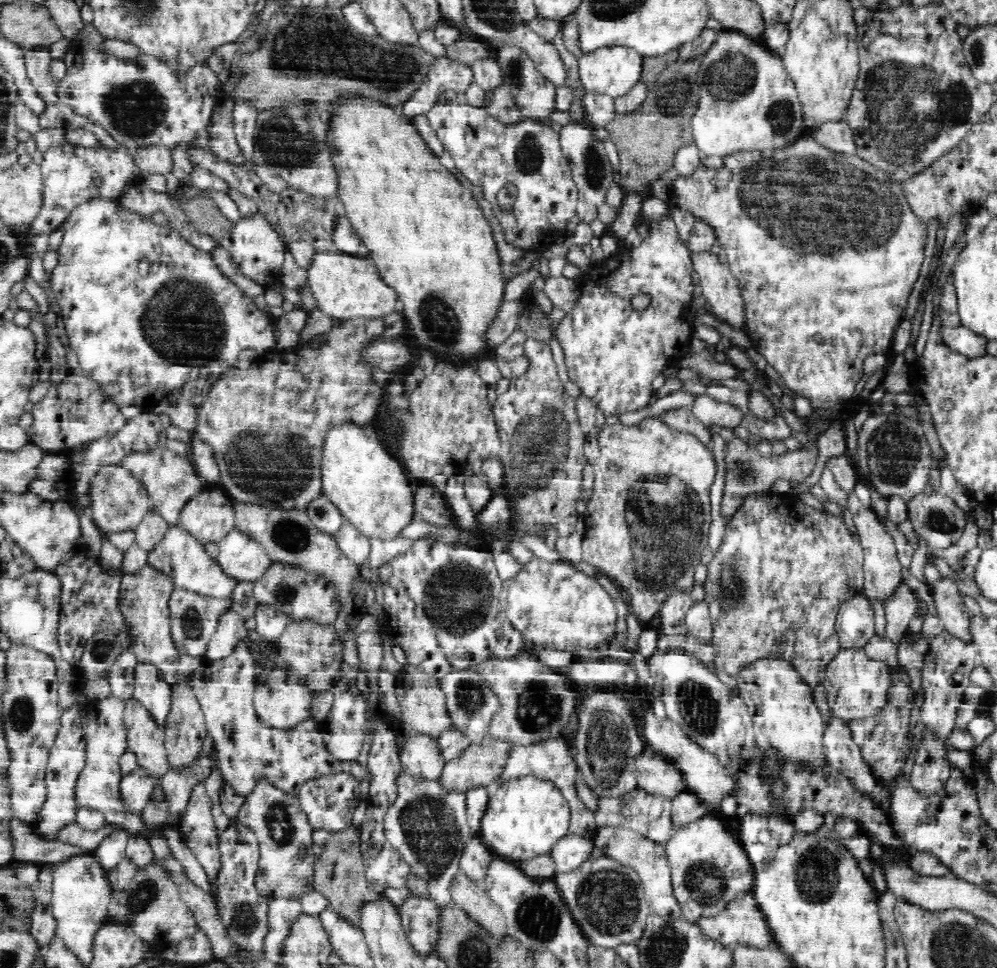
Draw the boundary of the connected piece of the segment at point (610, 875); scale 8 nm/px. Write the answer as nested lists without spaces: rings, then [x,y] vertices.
[[[604,854],[584,860],[574,870],[555,873],[552,880],[587,943],[615,949],[621,945],[636,944],[652,914],[641,879],[636,870]]]

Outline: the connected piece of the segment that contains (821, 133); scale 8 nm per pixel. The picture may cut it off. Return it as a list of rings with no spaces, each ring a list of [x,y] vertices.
[[[846,121],[821,126],[812,137],[834,152],[846,157],[859,157],[856,137]]]

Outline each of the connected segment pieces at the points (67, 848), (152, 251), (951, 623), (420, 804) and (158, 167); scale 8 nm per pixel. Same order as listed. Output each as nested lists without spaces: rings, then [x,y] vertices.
[[[14,818],[8,830],[8,837],[12,841],[13,861],[34,862],[36,864],[60,863],[66,859],[80,855],[94,855],[94,848],[80,848],[74,845],[65,845],[60,842],[46,840],[29,826]]]
[[[92,199],[90,202],[75,206],[69,217],[63,222],[63,241],[56,250],[58,260],[50,274],[50,290],[59,302],[68,348],[76,354],[79,362],[79,373],[96,383],[96,389],[104,400],[110,401],[118,408],[138,406],[145,411],[155,411],[157,405],[166,400],[174,388],[182,388],[185,382],[205,378],[212,385],[227,370],[236,366],[244,352],[254,353],[256,359],[265,359],[277,352],[277,339],[272,326],[272,317],[267,311],[256,307],[254,299],[245,295],[222,270],[219,263],[209,252],[192,246],[185,237],[170,227],[160,227],[149,217],[141,216],[135,211],[125,209],[117,201],[109,199]]]
[[[940,576],[934,584],[929,586],[930,595],[934,599],[934,606],[945,630],[964,642],[970,641],[968,635],[968,618],[970,612],[965,609],[963,596],[958,590],[956,582],[948,576]]]
[[[410,776],[398,778],[398,798],[385,818],[387,840],[408,861],[411,872],[429,883],[431,902],[442,913],[452,902],[451,882],[458,872],[464,845],[474,834],[467,817],[467,793],[446,792],[437,780],[422,784]]]
[[[150,145],[148,148],[144,147],[133,151],[136,151],[136,162],[144,174],[166,176],[175,169],[173,152],[177,148],[178,145],[166,148],[164,148],[164,145]]]

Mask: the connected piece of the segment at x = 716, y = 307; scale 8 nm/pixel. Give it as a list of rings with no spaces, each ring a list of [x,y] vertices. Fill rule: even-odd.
[[[710,251],[692,255],[691,261],[695,272],[699,274],[699,285],[702,286],[703,295],[708,301],[708,311],[724,324],[744,330],[747,324],[747,302],[744,300],[739,280],[730,272],[728,265],[720,263],[718,256]]]

